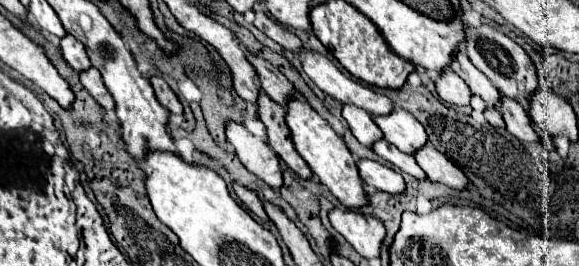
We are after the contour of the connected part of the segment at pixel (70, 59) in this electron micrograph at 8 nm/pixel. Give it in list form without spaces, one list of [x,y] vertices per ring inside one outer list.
[[[64,35],[60,39],[60,49],[62,49],[62,57],[64,61],[74,69],[74,71],[84,71],[90,67],[90,61],[86,57],[86,51],[84,51],[84,45],[74,39],[72,35]]]

